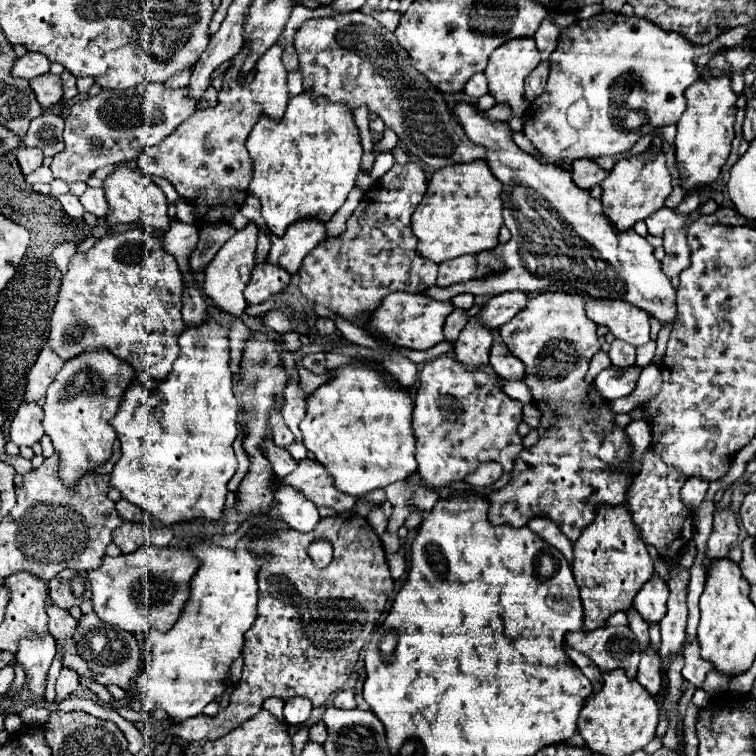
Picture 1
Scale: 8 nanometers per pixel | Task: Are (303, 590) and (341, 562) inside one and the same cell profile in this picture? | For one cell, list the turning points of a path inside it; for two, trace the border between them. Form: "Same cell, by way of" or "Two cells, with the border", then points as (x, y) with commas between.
Same cell, by way of (325, 575)

